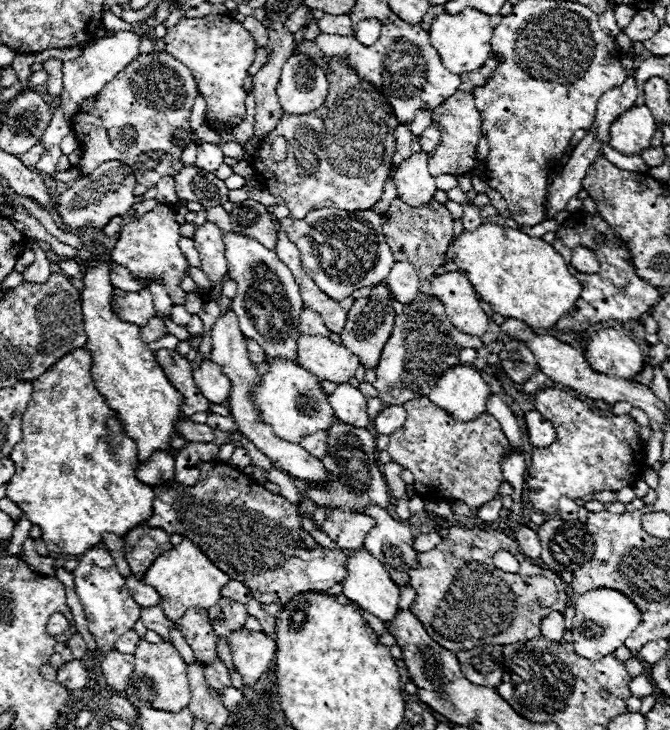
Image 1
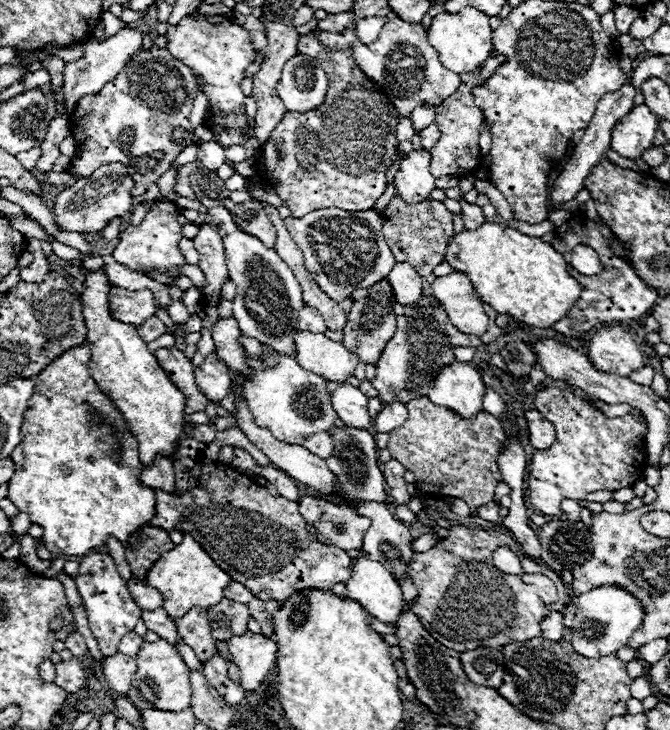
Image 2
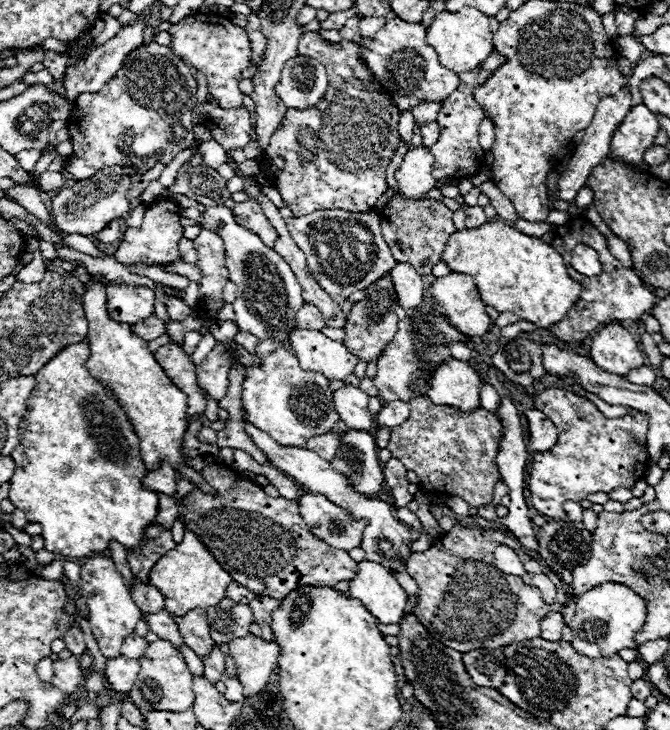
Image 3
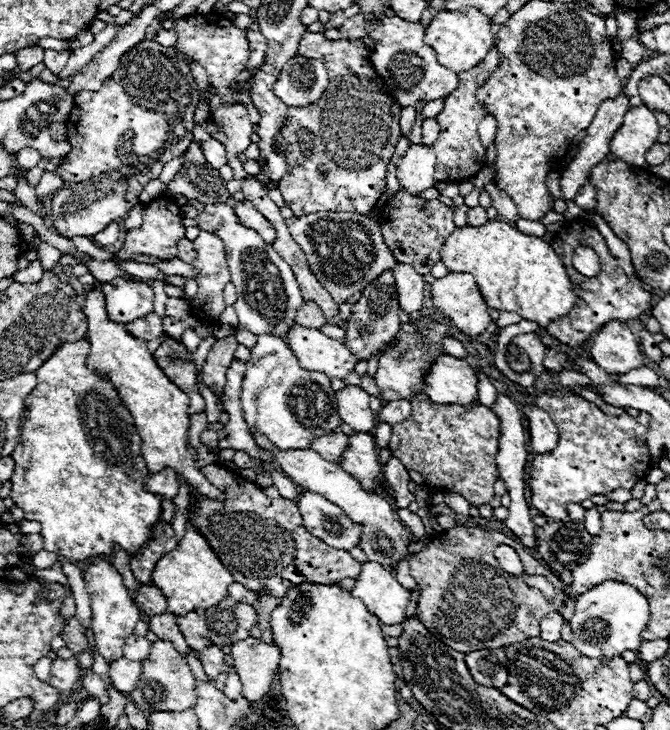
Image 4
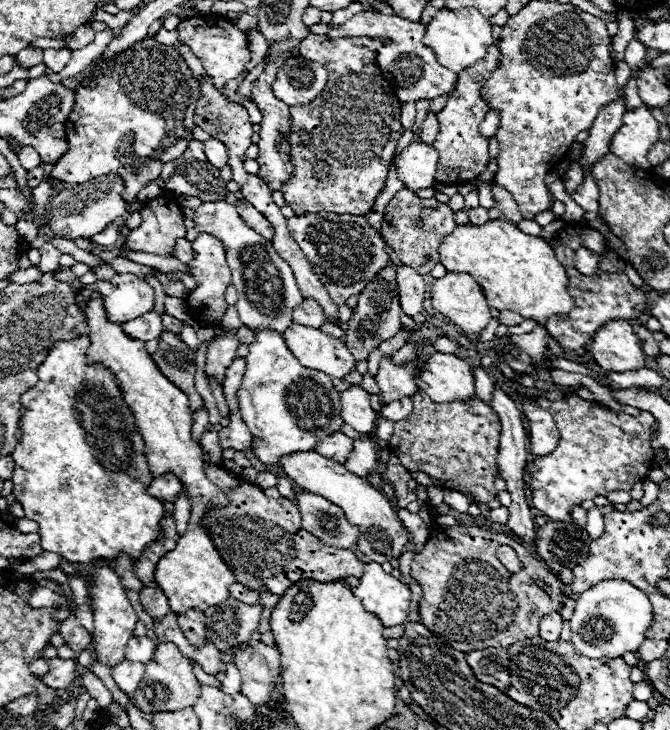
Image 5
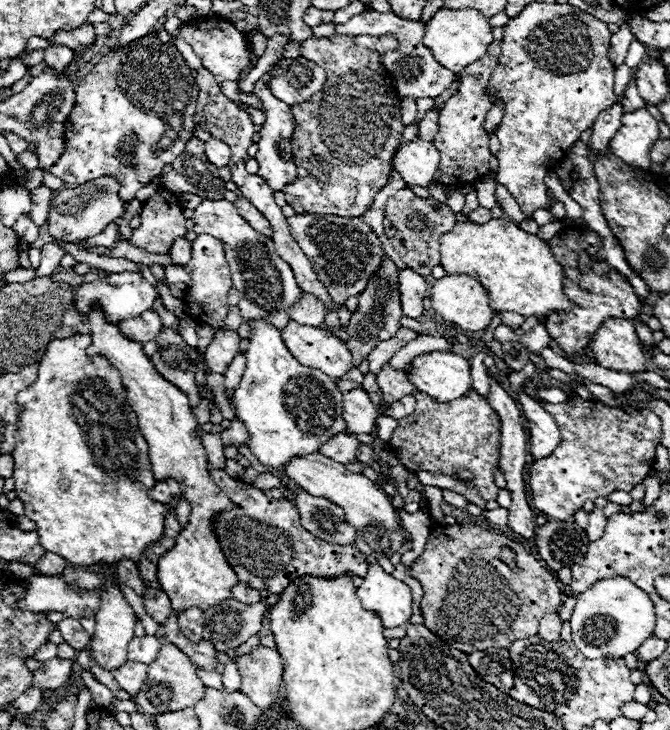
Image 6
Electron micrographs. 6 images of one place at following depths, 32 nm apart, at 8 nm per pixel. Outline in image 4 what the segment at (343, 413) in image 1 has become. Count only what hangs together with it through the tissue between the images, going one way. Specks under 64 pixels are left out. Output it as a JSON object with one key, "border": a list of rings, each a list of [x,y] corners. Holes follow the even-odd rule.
{"border":[[[346,386],[336,392],[338,414],[356,432],[370,432],[376,426],[376,416],[368,406],[368,394],[360,386]]]}

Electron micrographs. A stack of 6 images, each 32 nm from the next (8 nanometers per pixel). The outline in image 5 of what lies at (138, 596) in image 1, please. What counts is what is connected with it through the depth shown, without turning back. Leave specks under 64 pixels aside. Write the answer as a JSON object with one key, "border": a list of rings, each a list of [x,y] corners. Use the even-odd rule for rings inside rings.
{"border":[[[144,586],[138,596],[140,596],[140,604],[144,606],[144,610],[146,610],[152,618],[162,618],[162,616],[166,616],[166,614],[170,612],[168,598],[164,596],[162,590]]]}

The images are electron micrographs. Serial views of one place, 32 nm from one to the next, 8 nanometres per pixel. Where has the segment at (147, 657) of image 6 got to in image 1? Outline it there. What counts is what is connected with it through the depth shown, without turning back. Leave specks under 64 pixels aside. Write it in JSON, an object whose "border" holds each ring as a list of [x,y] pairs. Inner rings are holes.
{"border":[[[130,630],[130,632],[122,634],[120,640],[116,640],[114,648],[116,648],[118,652],[124,652],[124,654],[134,654],[134,650],[136,650],[136,642],[138,642],[138,640],[140,640],[138,634],[136,634],[134,630]]]}

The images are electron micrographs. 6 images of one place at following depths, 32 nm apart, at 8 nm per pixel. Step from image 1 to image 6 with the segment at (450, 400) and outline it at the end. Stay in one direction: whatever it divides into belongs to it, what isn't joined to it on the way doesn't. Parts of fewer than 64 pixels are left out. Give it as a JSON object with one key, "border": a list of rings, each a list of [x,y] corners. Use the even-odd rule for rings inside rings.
{"border":[[[454,352],[420,354],[410,362],[414,386],[438,402],[450,402],[472,390],[470,364]]]}

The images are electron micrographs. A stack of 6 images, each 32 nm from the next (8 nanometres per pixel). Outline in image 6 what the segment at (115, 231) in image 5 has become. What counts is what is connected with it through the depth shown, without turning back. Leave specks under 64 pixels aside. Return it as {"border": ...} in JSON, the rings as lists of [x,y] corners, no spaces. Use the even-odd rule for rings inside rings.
{"border":[[[112,222],[112,224],[108,224],[100,234],[96,234],[96,236],[92,236],[92,238],[86,238],[84,244],[86,244],[88,248],[92,248],[92,246],[114,246],[116,240],[118,240],[118,224]]]}

